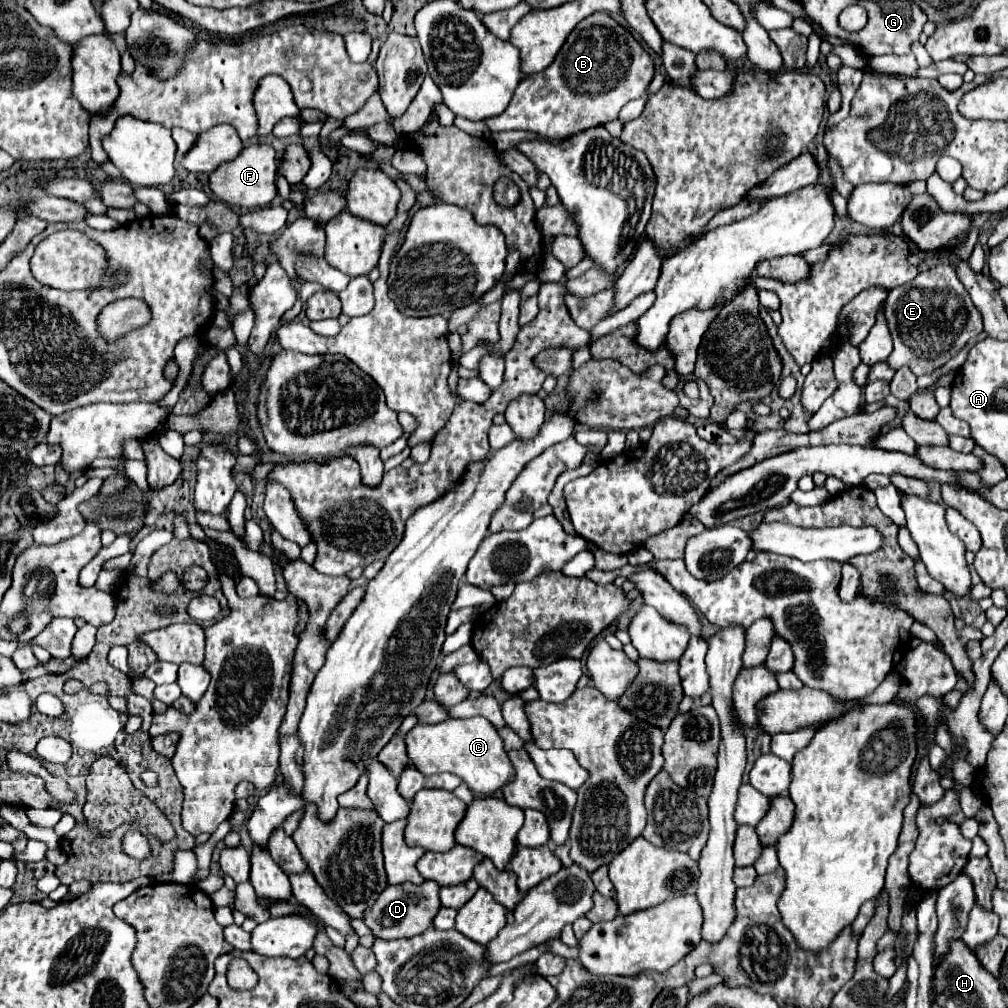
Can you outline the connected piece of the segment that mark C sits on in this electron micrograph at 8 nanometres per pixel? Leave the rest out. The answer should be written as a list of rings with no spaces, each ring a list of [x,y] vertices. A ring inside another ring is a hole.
[[[469,717],[469,719],[445,719],[437,725],[415,725],[407,737],[407,755],[417,771],[425,777],[437,773],[453,773],[461,777],[473,793],[493,795],[501,791],[509,781],[513,781],[515,771],[503,749],[503,741],[497,729],[485,717]]]

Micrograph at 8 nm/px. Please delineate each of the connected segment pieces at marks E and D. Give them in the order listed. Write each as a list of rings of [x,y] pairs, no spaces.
[[[935,265],[913,281],[889,291],[883,313],[895,345],[887,359],[889,365],[893,369],[907,365],[915,375],[925,375],[945,365],[969,341],[971,323],[981,321],[981,311],[973,307],[951,265]]]
[[[425,881],[423,885],[413,885],[413,883],[397,883],[389,885],[379,897],[369,911],[365,911],[363,921],[371,929],[371,933],[379,939],[411,939],[419,933],[423,933],[429,925],[431,919],[437,915],[441,909],[439,903],[439,885],[435,881]]]

